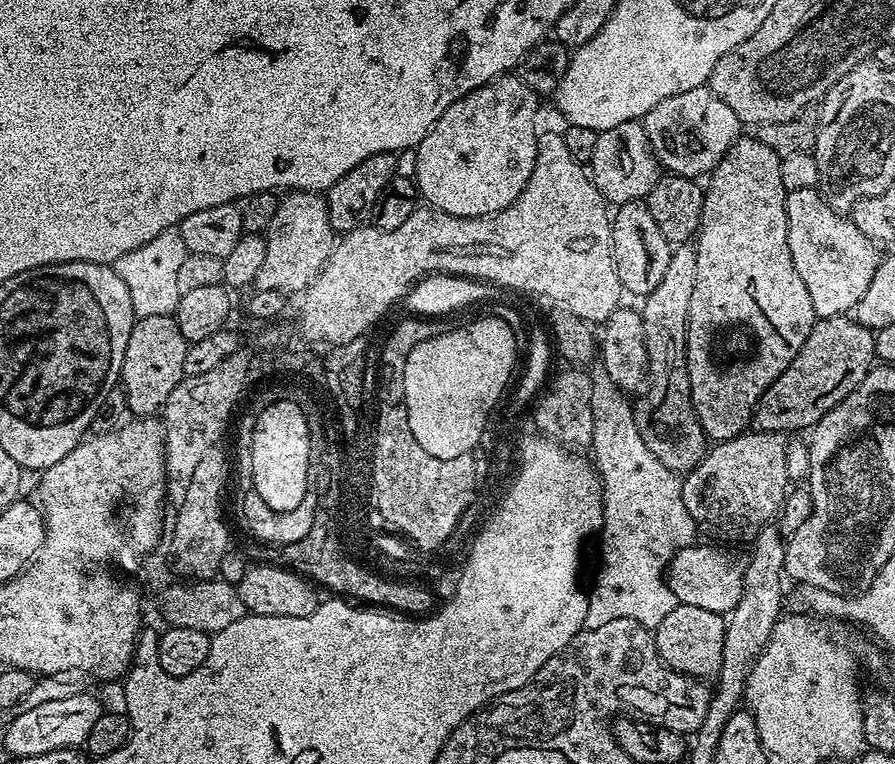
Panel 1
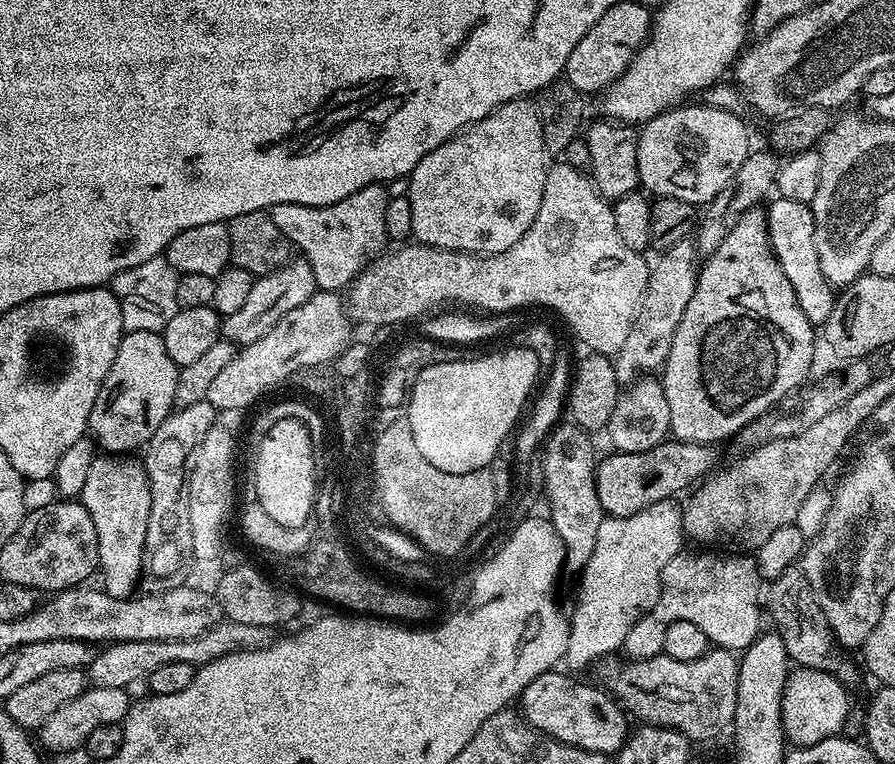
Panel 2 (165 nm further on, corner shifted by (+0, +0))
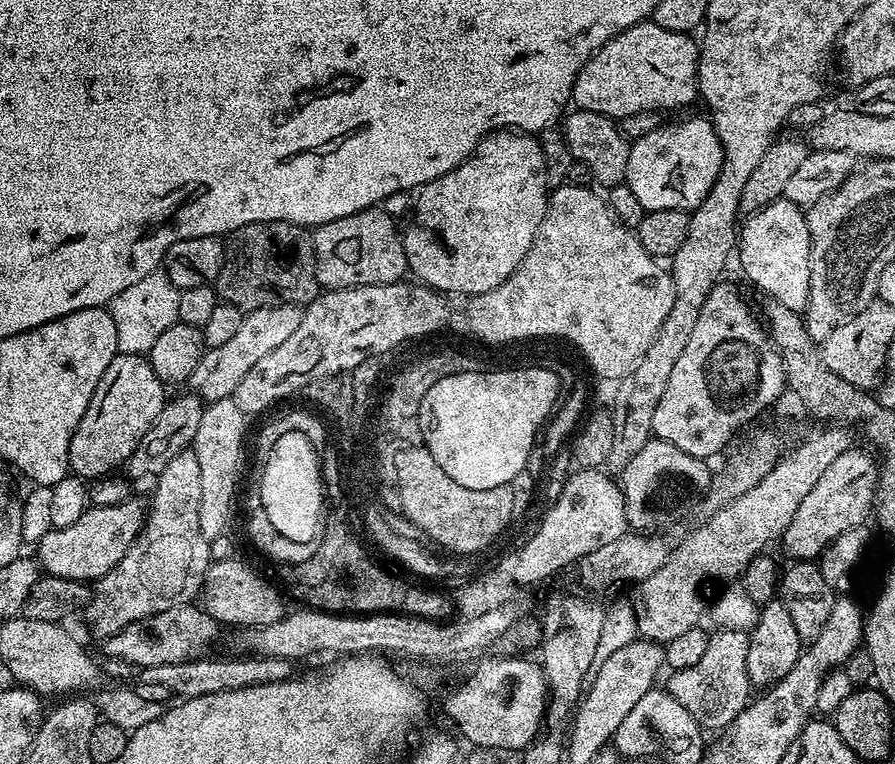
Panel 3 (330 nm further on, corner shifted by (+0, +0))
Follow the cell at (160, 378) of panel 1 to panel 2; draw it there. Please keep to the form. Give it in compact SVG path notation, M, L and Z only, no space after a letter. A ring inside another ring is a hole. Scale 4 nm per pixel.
M125 332L102 390L98 390L94 410L90 410L88 426L95 443L108 454L132 454L135 448L143 449L177 403L175 387L179 372L178 365L166 354L161 333Z

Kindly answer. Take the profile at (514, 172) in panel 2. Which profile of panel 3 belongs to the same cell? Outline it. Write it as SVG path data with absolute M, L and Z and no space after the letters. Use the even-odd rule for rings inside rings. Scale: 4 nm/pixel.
M497 130L485 136L471 156L454 170L418 189L410 216L416 228L405 227L402 239L408 272L416 275L413 277L420 284L449 294L478 295L494 290L518 270L548 209L550 189L540 145L541 141L535 135L519 130Z

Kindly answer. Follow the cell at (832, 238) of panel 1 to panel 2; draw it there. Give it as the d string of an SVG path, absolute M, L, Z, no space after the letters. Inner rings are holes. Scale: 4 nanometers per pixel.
M779 198L773 199L773 204L766 208L768 218L768 241L772 243L772 254L775 256L778 266L782 266L782 274L790 282L790 286L796 291L798 306L802 308L802 314L806 314L808 321L814 326L822 326L830 318L830 310L834 303L834 288L828 279L822 274L820 262L816 256L816 243L814 242L814 218L811 207L802 202L790 202Z

